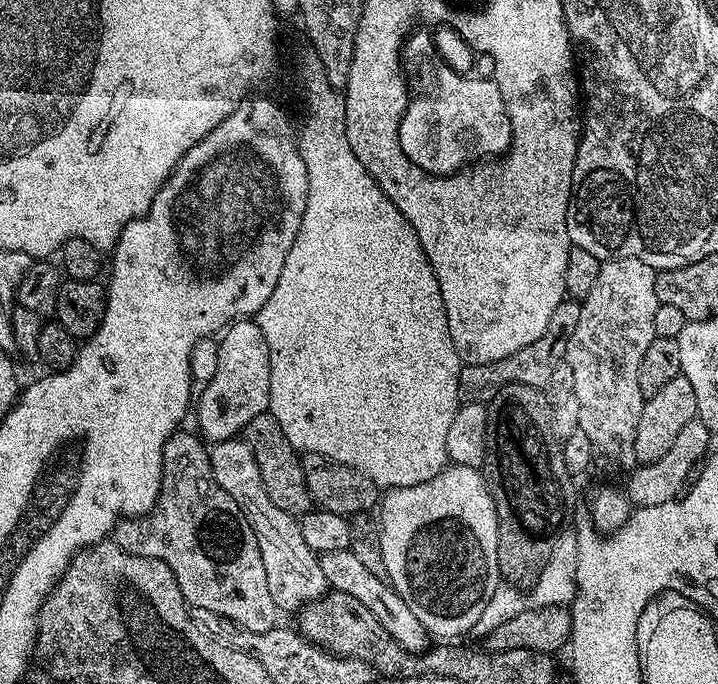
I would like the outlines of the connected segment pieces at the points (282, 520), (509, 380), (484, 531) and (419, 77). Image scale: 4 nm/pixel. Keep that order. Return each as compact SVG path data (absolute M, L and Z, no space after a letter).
M243 438L218 440L211 445L212 477L222 486L230 498L238 502L252 523L254 534L258 538L258 550L262 550L262 566L266 566L266 586L270 586L270 594L274 598L277 609L295 613L305 604L320 599L329 591L326 574L322 574L322 566L317 553L302 542L300 521L286 509L279 509L270 500L266 486L260 477L258 462L254 458L254 450Z
M565 298L554 310L554 318L550 318L550 326L546 326L546 334L538 338L538 342L530 342L530 346L522 346L518 354L510 354L510 358L498 358L498 362L485 364L464 364L458 374L458 394L461 404L489 405L492 399L506 386L521 384L534 386L544 390L554 370L566 360L566 346L570 346L570 338L578 326L581 301Z
M449 463L448 467L443 468L428 482L418 482L416 486L387 489L379 501L378 521L381 532L382 559L386 562L386 570L388 571L387 581L404 599L406 606L410 606L410 610L414 610L418 622L422 622L422 626L426 626L426 630L433 637L440 636L436 638L460 638L463 637L460 636L463 632L465 634L471 633L474 622L478 622L482 610L486 610L490 598L494 598L494 590L502 583L502 577L498 570L498 514L485 473L479 468Z
M424 30L413 31L405 39L402 53L404 81L408 83L408 105L400 123L400 145L406 158L410 158L410 162L414 162L414 166L423 172L430 172L434 176L451 176L473 162L503 156L512 145L512 127L506 114L506 102L502 102L496 81L491 78L471 80L468 74L462 74L456 80L460 72L452 76L457 69L440 57L435 42L420 31Z

